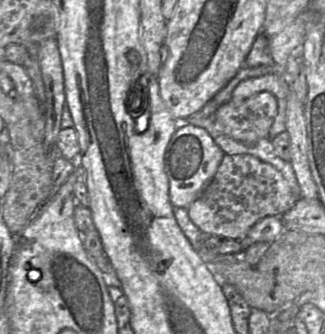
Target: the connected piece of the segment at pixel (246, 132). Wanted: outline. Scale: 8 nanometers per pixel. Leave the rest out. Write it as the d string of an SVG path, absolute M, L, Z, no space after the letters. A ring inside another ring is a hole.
M261 91L241 101L229 100L214 114L218 129L245 145L268 138L277 114L277 100L268 91Z

